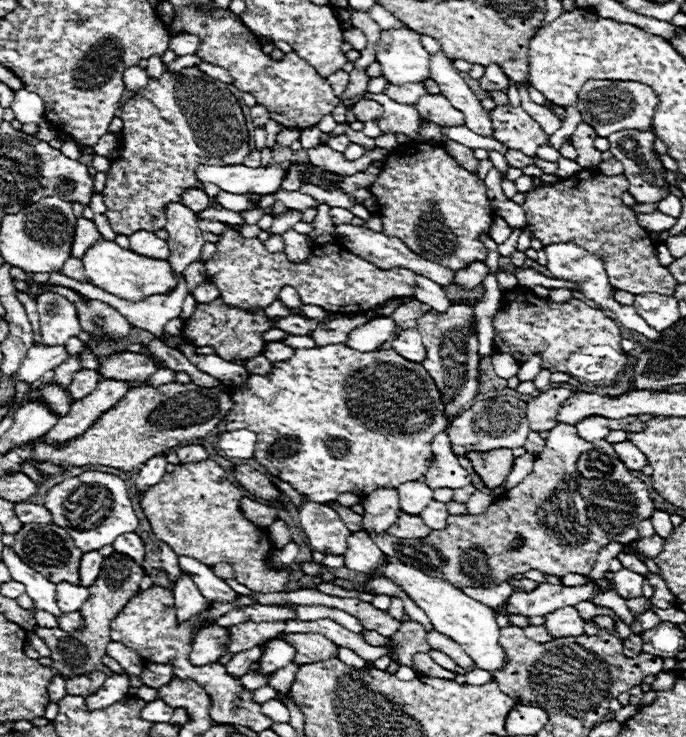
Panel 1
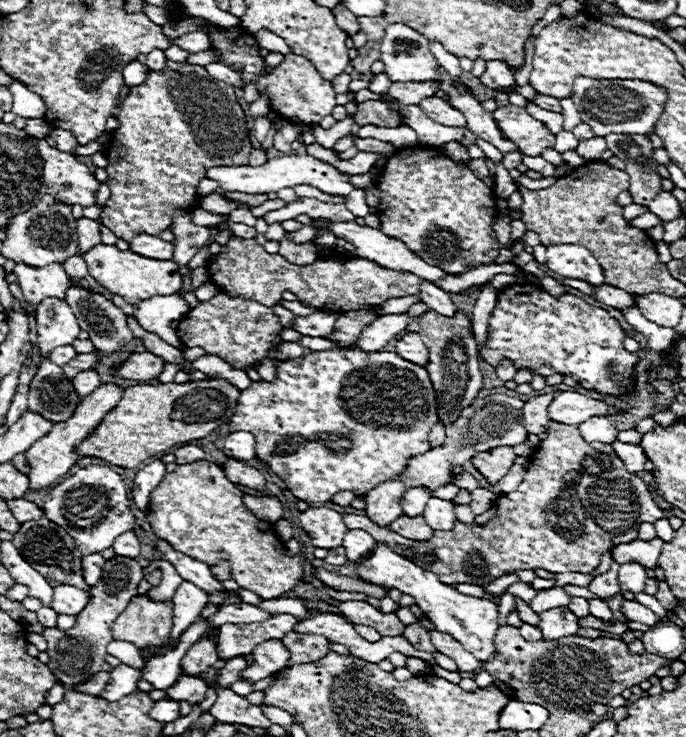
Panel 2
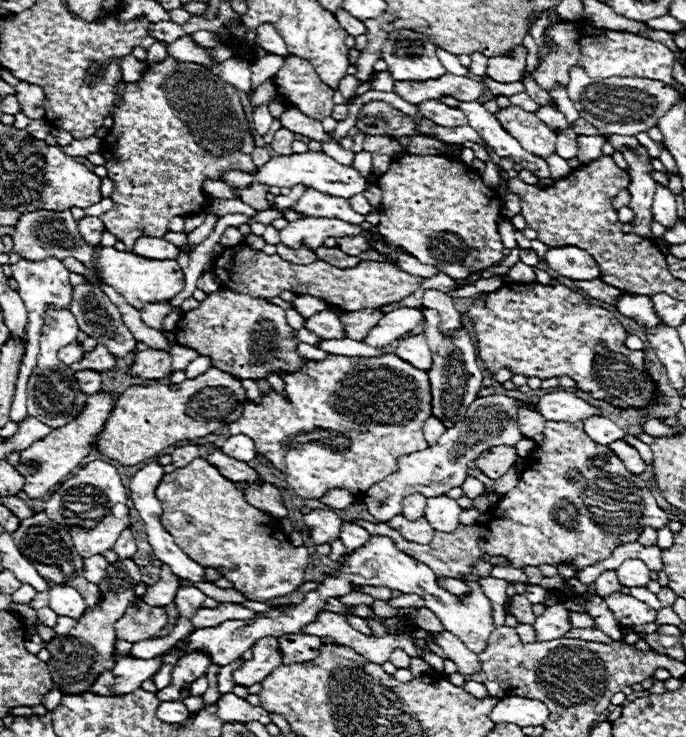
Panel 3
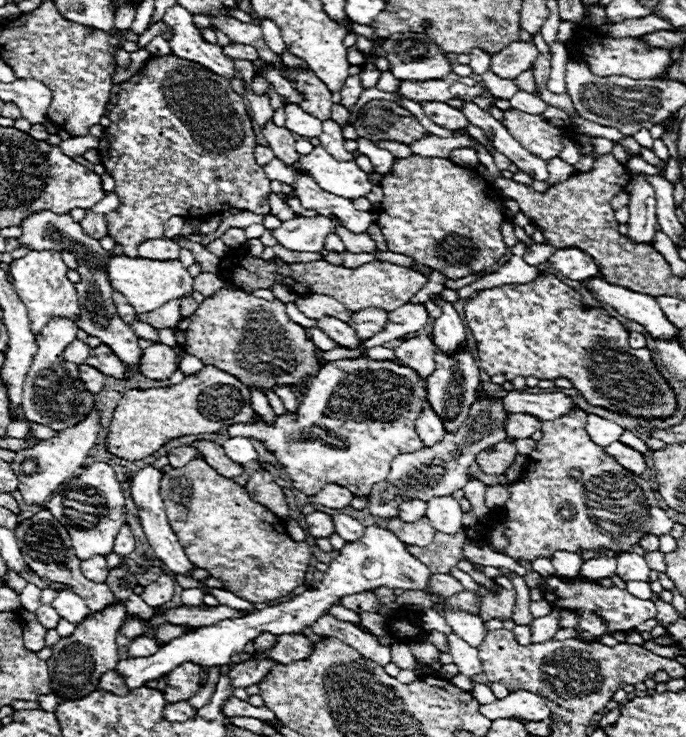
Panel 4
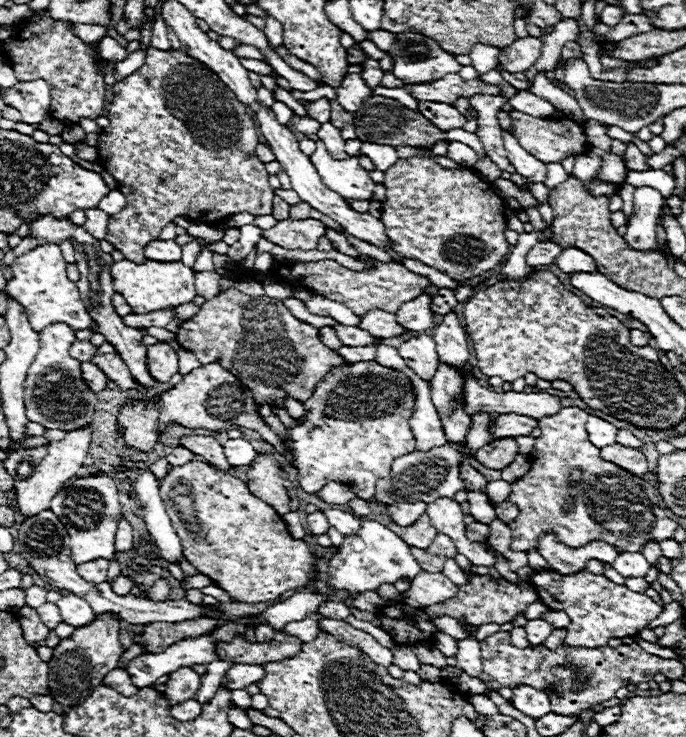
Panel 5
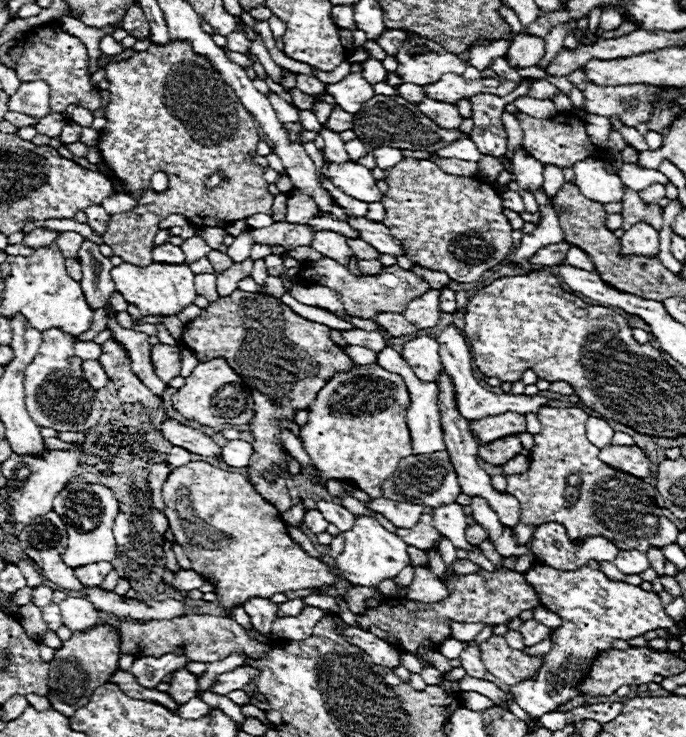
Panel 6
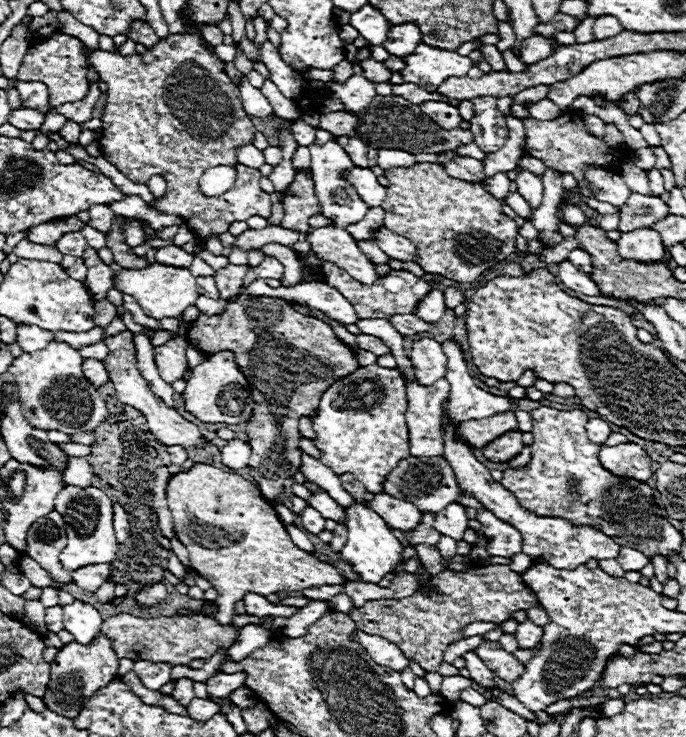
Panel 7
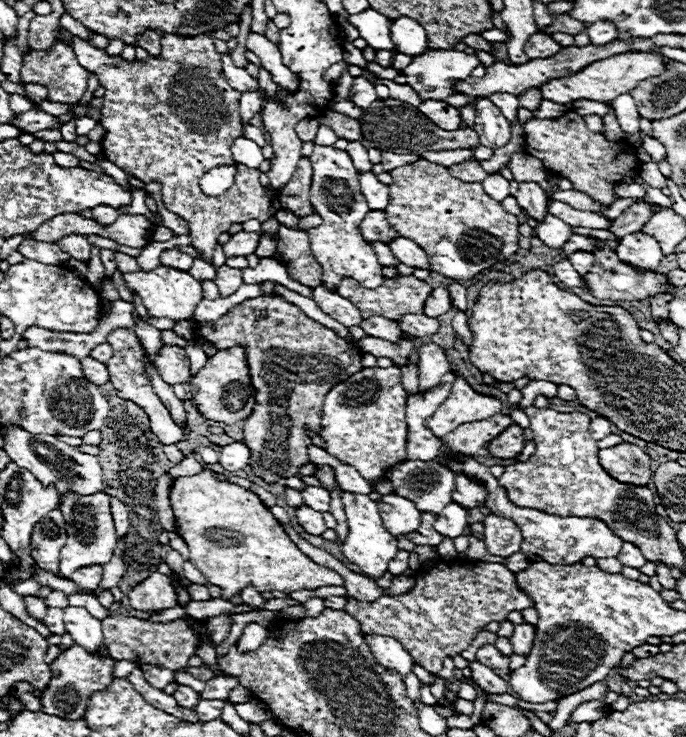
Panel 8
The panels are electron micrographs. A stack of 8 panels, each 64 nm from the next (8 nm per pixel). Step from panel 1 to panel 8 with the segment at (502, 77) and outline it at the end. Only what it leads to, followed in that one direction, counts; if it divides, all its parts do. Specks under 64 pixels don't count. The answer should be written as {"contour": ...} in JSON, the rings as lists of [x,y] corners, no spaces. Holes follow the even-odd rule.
{"contour":[[[534,34],[534,38],[530,38],[530,42],[526,42],[526,54],[530,60],[534,58],[550,58],[554,54],[558,54],[562,50],[562,46],[552,40],[548,34]]]}

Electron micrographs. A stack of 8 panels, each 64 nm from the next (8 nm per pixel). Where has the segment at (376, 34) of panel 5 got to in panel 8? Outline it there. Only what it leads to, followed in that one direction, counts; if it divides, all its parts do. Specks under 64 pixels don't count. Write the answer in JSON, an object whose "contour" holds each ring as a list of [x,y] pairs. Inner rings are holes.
{"contour":[[[412,18],[392,20],[392,42],[398,46],[398,52],[410,56],[418,56],[430,50],[426,30]]]}

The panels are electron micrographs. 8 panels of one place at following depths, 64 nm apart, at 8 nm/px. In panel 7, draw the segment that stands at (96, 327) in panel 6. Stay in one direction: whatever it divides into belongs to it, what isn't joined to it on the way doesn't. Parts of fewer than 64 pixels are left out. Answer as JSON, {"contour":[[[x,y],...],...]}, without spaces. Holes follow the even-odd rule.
{"contour":[[[107,299],[95,303],[96,314],[94,316],[95,326],[106,328],[108,324],[116,317],[116,307]]]}

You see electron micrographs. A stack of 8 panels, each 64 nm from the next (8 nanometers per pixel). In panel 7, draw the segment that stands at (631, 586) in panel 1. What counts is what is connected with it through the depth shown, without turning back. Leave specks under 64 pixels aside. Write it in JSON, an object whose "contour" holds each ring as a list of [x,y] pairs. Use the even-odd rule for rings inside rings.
{"contour":[[[622,546],[620,556],[618,556],[618,564],[624,570],[642,570],[648,562],[650,560],[640,550],[634,550],[634,548],[628,548],[628,546]]]}

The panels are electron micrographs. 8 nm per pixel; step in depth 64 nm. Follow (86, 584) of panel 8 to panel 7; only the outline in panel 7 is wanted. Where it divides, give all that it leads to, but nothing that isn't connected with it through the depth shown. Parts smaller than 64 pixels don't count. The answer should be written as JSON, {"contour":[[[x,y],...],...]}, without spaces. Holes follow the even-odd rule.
{"contour":[[[98,564],[98,566],[84,566],[82,570],[74,570],[72,580],[76,586],[88,590],[88,592],[96,592],[106,578],[110,576],[110,564]]]}

